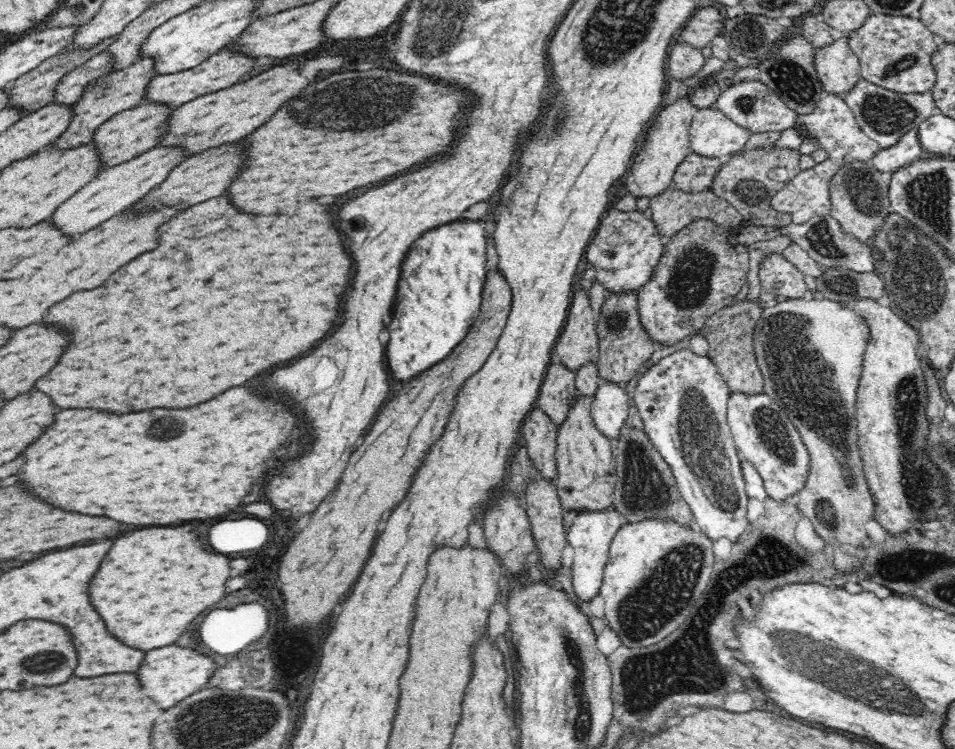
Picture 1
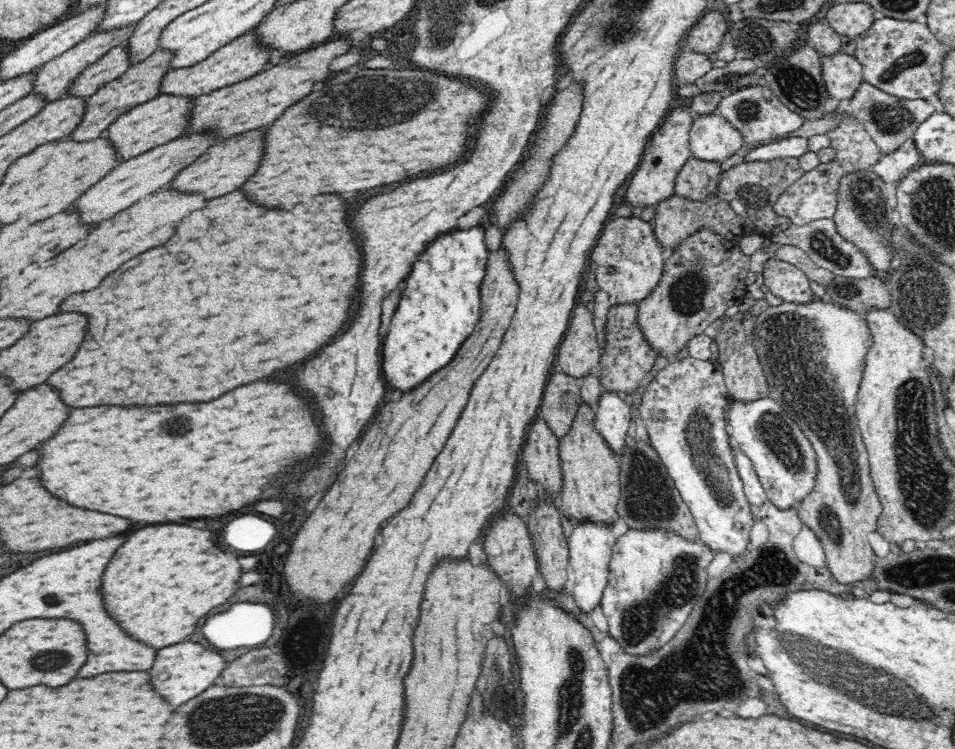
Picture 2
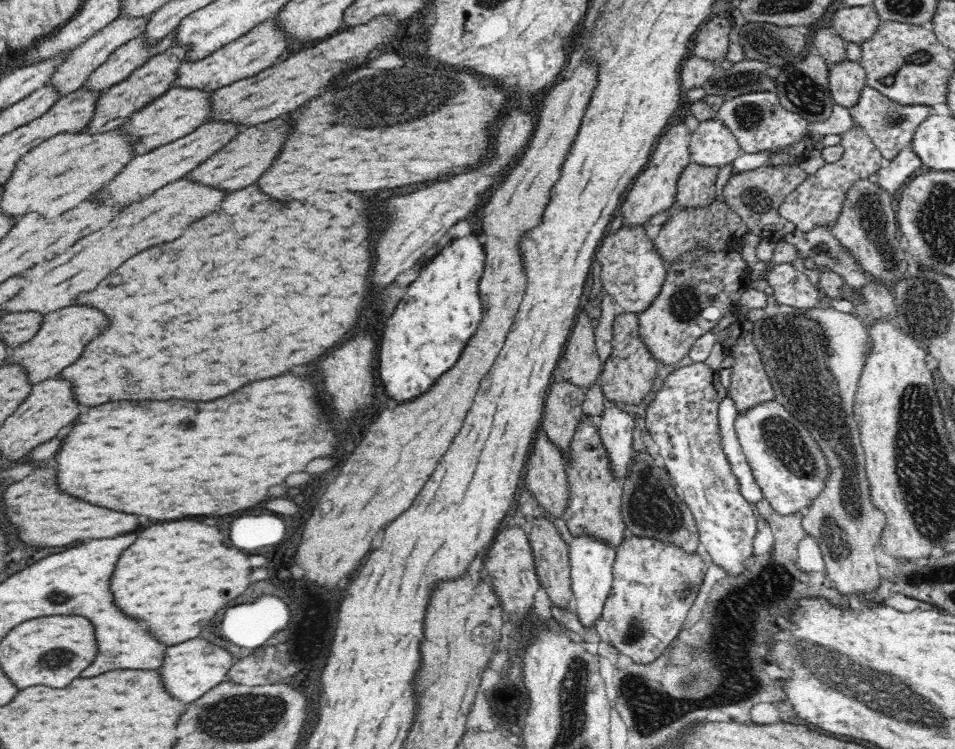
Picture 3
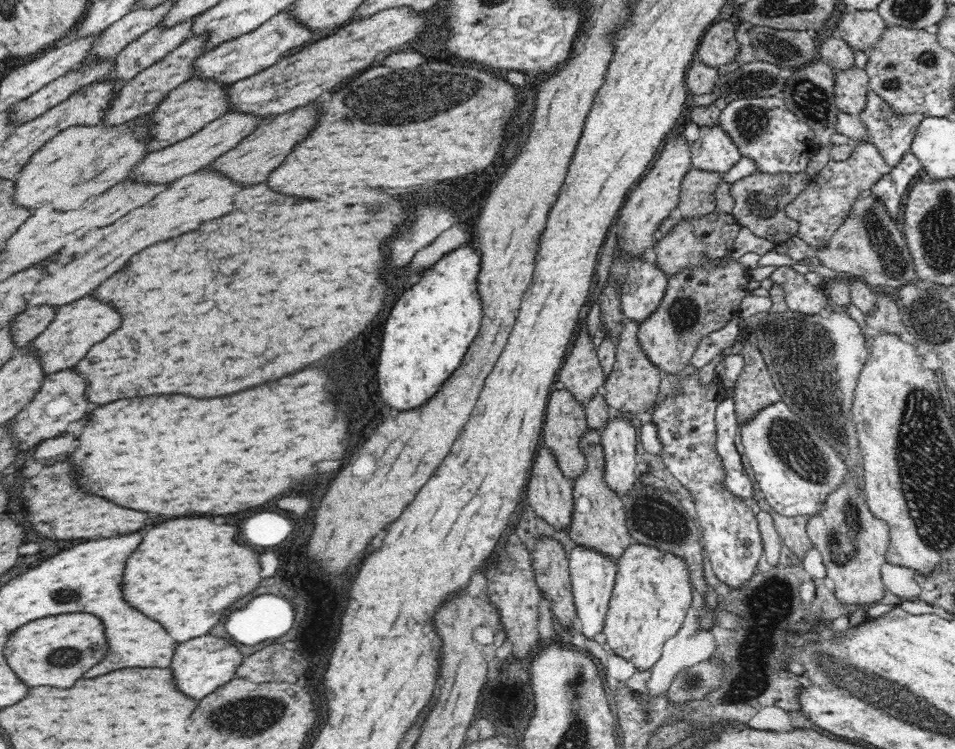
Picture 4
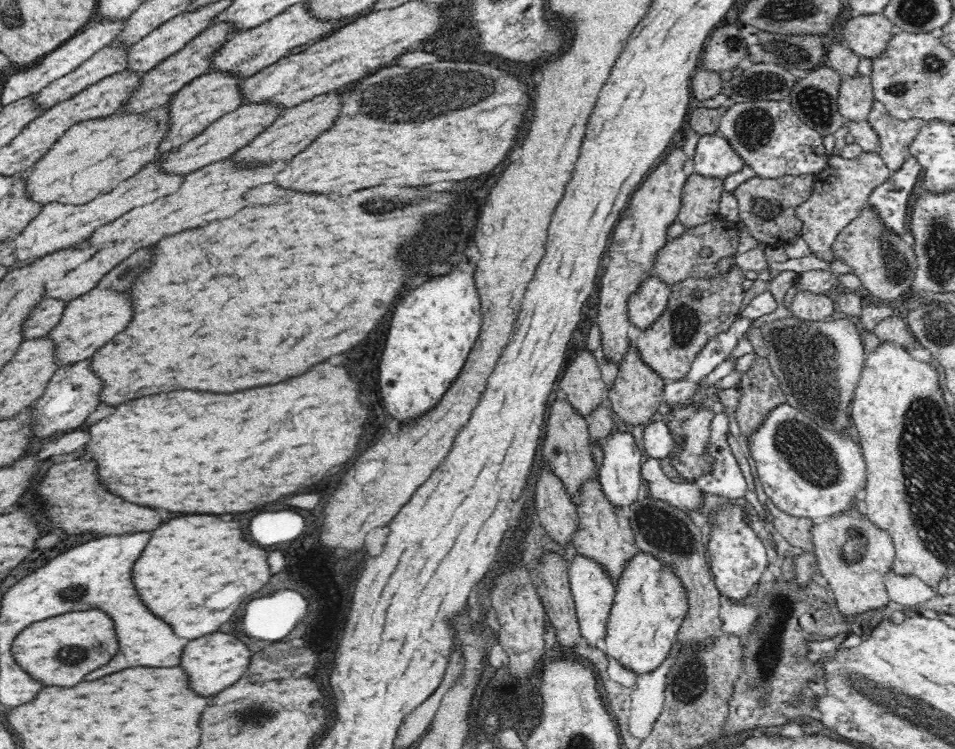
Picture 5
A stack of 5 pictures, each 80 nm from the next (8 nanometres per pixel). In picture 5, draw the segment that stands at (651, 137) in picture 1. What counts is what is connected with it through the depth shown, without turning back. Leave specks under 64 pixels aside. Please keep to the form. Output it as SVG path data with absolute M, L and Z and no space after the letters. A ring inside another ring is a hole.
M675 146L648 178L640 183L640 188L632 192L627 208L622 211L620 221L611 234L608 268L598 291L597 322L602 334L603 353L616 365L624 358L631 343L628 336L632 324L628 316L628 298L640 286L640 282L654 272L656 252L666 244L667 228L681 212L682 193L687 178L684 164L688 159L682 146Z

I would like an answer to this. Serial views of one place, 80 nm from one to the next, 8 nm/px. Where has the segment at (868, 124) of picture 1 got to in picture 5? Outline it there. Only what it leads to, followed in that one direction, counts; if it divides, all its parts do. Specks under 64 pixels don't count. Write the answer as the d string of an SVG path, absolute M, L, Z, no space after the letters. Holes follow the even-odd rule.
M872 98L872 108L866 122L878 135L880 143L878 153L886 166L891 171L898 170L908 157L910 144L922 128L923 120L921 118L898 120L885 109L882 102Z

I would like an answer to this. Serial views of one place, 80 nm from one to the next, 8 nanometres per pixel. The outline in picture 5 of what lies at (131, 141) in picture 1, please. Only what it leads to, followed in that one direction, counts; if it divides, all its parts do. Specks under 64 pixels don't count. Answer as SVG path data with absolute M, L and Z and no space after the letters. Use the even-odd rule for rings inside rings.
M218 71L206 72L194 80L182 86L170 101L165 105L168 109L168 122L166 122L166 134L158 142L158 152L164 153L204 132L212 122L236 110L242 104L240 84L242 78L228 75Z

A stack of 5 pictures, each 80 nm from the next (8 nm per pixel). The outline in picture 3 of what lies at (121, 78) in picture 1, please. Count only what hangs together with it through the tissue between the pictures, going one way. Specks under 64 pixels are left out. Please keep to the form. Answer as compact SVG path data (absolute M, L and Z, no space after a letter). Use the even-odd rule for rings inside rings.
M172 46L168 50L164 50L160 54L150 56L142 66L138 66L136 70L132 70L132 74L122 80L116 82L108 88L102 90L98 94L98 100L94 104L94 116L90 118L90 122L86 124L82 133L100 134L114 130L124 122L126 118L130 118L136 110L144 108L146 104L150 104L152 100L162 96L164 92L171 88L170 84L176 80L174 74L180 68L180 65L186 60L186 52L190 50L190 46Z

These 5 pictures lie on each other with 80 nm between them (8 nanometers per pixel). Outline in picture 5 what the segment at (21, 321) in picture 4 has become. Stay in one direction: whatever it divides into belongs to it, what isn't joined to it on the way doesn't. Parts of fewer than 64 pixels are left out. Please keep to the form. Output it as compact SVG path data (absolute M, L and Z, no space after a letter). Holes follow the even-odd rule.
M52 298L42 300L40 306L36 306L34 314L30 318L26 318L26 322L24 322L23 341L34 340L48 334L48 330L60 322L64 306L64 301L60 302L60 300L52 300Z

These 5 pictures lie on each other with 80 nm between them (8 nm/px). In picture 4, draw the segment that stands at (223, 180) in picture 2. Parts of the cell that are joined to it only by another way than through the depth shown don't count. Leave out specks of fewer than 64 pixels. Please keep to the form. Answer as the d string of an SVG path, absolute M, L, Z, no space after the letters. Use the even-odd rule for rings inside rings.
M310 102L308 108L298 107L284 114L274 115L262 119L260 124L238 142L238 146L228 150L226 154L222 154L216 158L214 162L205 165L206 171L214 171L214 173L222 172L222 177L228 176L234 182L240 184L258 184L264 182L264 178L276 168L280 166L280 162L290 154L290 150L304 140L304 136L308 134L308 130L312 130L312 126L316 124L316 106L314 102Z

